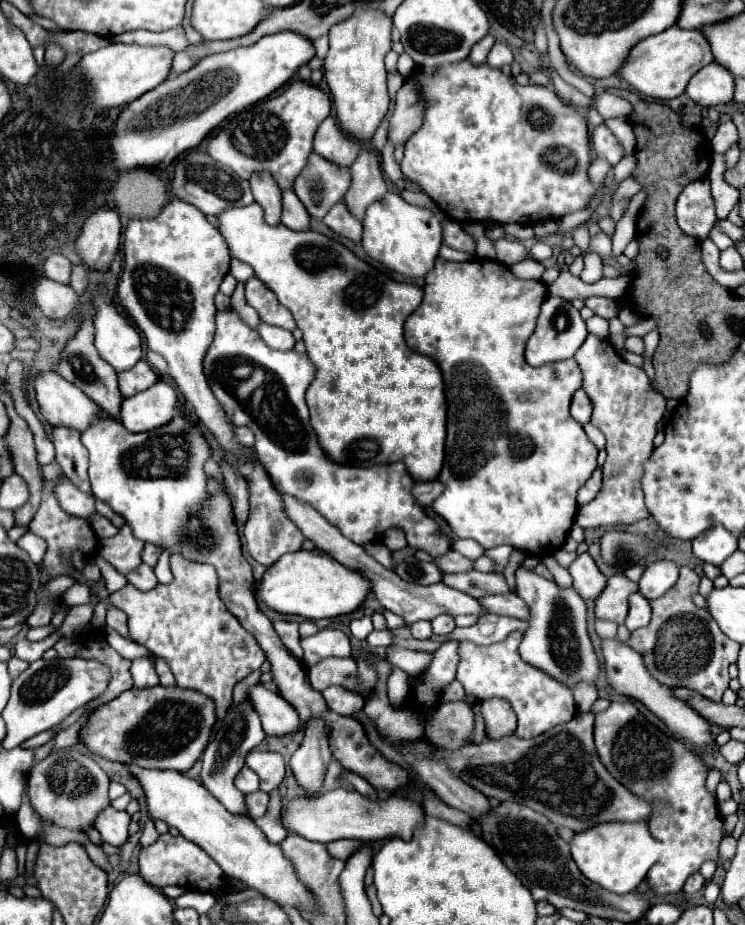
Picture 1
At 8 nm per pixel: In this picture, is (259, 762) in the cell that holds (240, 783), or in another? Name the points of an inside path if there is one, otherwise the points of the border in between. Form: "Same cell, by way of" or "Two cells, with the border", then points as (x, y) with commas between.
Two cells, with the border (246, 764), (251, 769), (253, 769), (253, 771), (255, 771), (255, 773), (257, 773), (257, 775), (259, 776), (260, 790)

